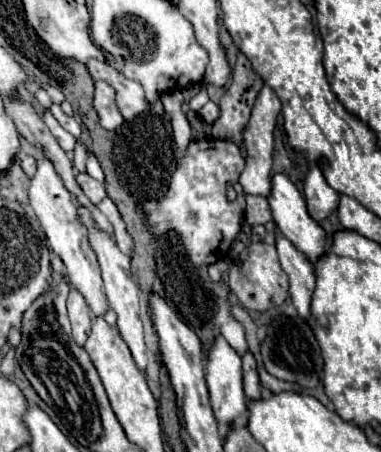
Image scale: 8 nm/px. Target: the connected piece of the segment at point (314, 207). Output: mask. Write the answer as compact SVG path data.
M319 166L311 168L311 172L305 180L303 192L305 192L305 202L307 202L309 216L315 222L325 220L339 204L339 194L325 182Z

